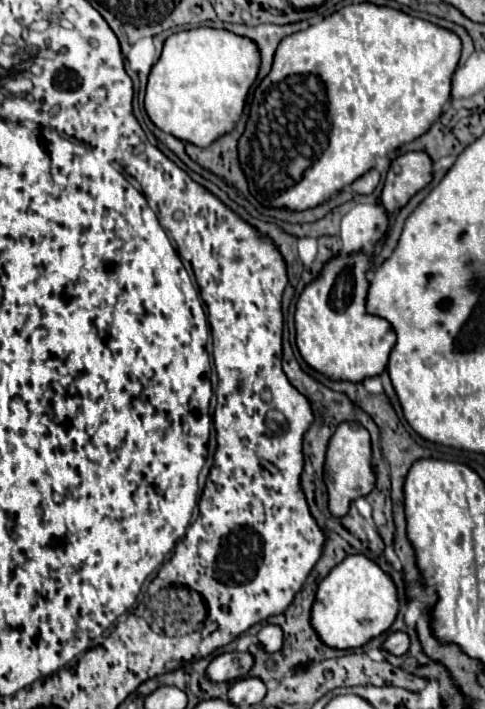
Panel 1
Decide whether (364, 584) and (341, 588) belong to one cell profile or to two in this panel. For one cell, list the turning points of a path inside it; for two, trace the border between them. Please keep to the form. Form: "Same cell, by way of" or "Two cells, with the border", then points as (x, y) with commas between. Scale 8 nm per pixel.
Same cell, by way of (351, 594)

